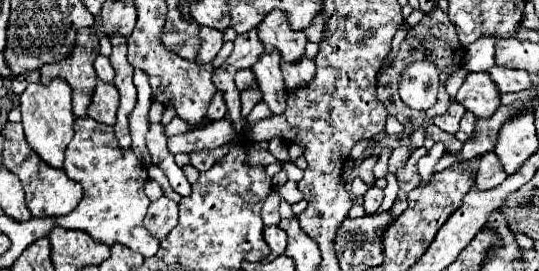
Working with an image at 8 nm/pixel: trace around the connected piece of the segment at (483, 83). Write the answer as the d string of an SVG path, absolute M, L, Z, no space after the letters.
M467 73L461 89L457 91L457 101L477 117L491 117L501 105L499 89L491 81L489 73Z

